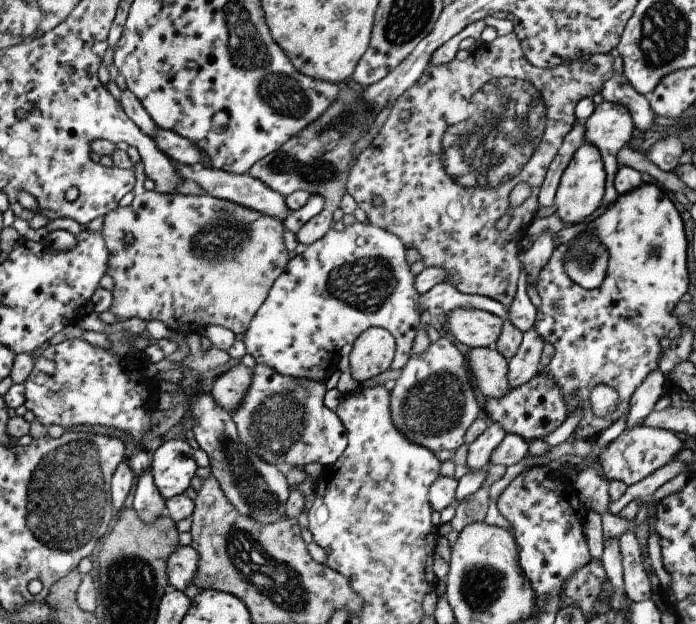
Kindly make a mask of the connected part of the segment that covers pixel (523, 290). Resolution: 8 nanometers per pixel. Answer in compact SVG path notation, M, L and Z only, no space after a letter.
M524 264L520 266L520 277L518 278L516 296L514 301L507 307L508 320L518 328L520 332L528 332L534 327L536 321L536 307L530 301L527 294L527 278Z

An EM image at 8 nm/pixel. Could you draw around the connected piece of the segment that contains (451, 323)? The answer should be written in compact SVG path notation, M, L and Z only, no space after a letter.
M456 308L447 314L446 330L469 348L488 348L498 341L504 322L504 318L479 308Z

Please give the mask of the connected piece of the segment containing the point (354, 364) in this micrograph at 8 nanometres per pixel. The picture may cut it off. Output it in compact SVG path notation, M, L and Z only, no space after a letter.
M381 327L364 330L354 340L350 352L349 370L359 384L390 369L394 360L396 342L394 336Z

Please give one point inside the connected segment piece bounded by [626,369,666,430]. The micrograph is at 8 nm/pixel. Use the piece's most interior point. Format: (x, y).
(646, 396)

